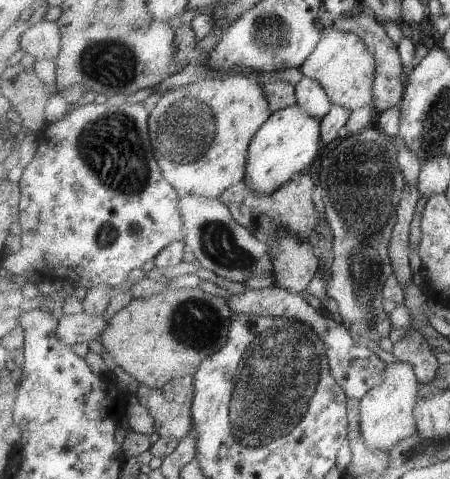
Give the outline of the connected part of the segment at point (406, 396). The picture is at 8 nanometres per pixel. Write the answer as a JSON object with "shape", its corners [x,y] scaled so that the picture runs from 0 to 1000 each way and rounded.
{"shape":[[[867,749],[851,797],[800,835],[800,896],[824,937],[864,946],[880,927],[924,904],[929,881],[920,856],[933,808],[920,762]]]}

